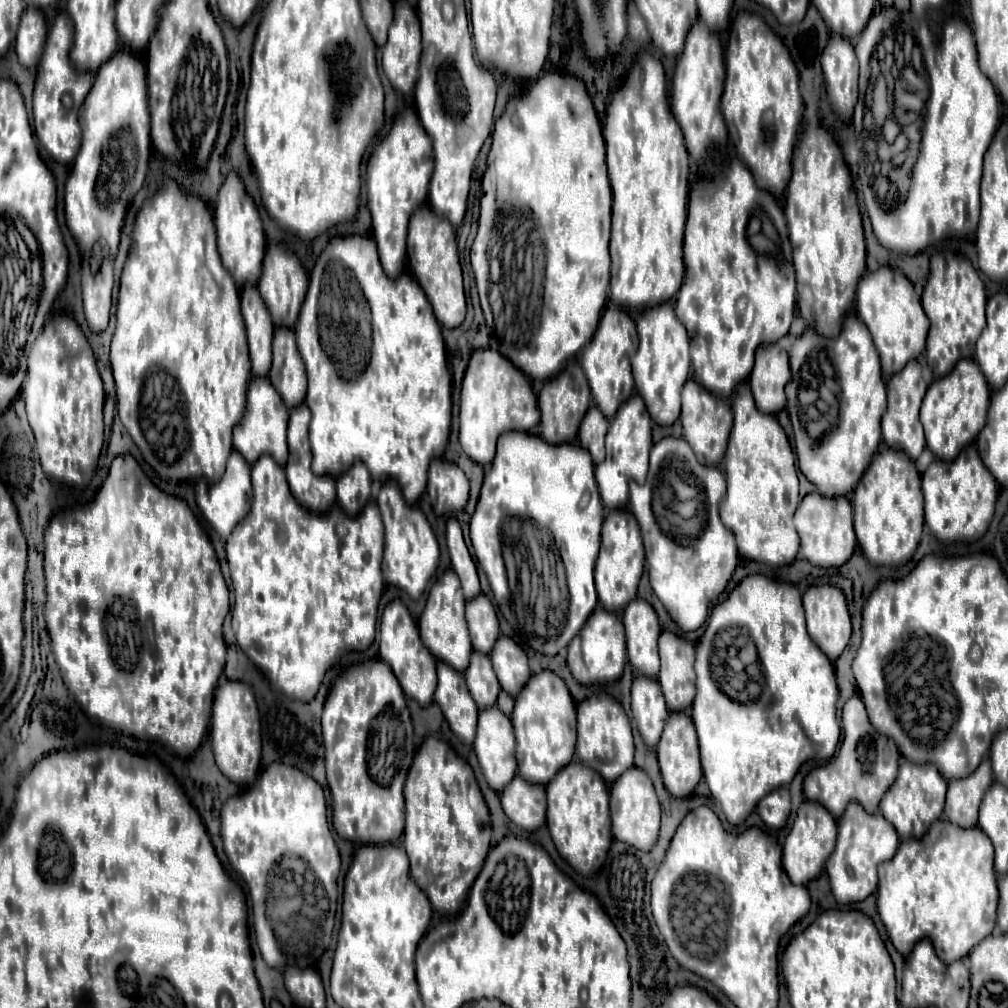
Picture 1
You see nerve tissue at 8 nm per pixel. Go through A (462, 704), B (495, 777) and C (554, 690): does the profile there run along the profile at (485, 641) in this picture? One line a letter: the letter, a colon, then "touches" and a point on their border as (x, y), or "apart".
A: apart
B: apart
C: apart

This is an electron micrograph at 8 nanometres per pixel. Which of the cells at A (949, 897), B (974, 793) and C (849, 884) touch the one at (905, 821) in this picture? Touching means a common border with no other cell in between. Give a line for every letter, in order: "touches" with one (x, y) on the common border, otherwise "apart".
A: touches (926, 830)
B: touches (944, 798)
C: touches (890, 823)

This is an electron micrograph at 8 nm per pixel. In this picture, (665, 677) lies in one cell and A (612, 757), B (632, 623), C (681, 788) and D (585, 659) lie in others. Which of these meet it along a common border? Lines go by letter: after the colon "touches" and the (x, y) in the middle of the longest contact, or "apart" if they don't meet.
A: apart
B: touches (658, 654)
C: touches (679, 711)
D: apart

